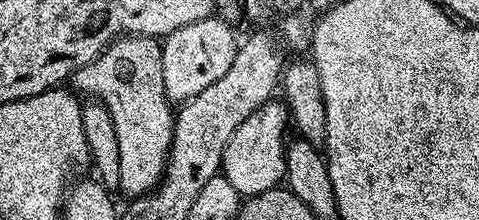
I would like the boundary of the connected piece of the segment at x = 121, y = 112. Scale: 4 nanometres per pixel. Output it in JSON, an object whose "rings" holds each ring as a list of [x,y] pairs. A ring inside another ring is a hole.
{"rings":[[[125,35],[116,39],[102,55],[98,55],[73,76],[73,83],[81,90],[88,91],[88,96],[104,103],[113,117],[113,129],[117,129],[117,145],[121,149],[119,191],[127,194],[127,199],[131,201],[146,197],[159,187],[170,157],[176,116],[173,114],[173,104],[165,93],[165,77],[161,69],[162,56],[163,49],[158,38]]]}

